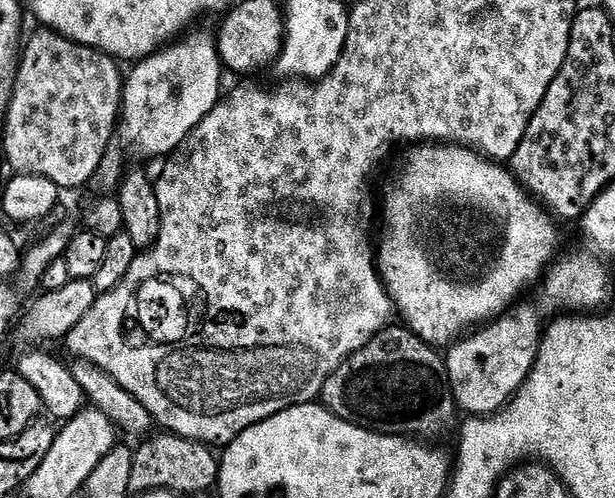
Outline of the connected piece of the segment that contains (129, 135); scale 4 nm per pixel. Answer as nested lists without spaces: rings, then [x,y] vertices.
[[[187,33],[184,40],[175,41],[165,50],[133,63],[131,70],[134,71],[125,75],[116,144],[103,156],[92,181],[93,188],[103,195],[113,195],[123,182],[122,150],[131,150],[138,158],[161,159],[173,155],[219,102],[224,67],[218,56],[215,35],[194,33]]]

